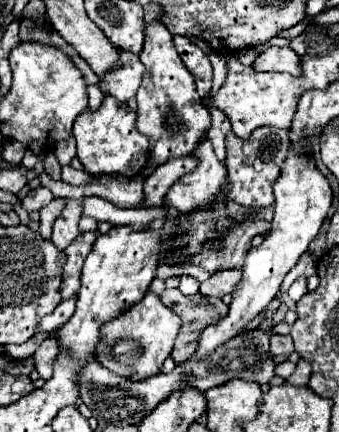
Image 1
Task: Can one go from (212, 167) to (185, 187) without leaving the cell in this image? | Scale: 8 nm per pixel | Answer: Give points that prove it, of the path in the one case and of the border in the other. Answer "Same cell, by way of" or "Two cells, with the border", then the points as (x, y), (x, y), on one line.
Same cell, by way of (207, 178), (191, 188)

